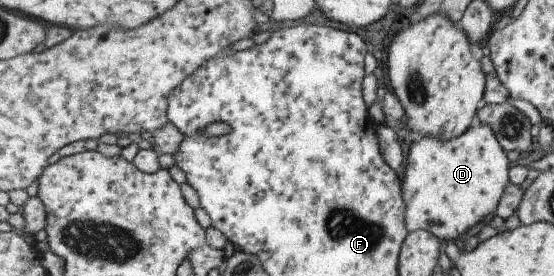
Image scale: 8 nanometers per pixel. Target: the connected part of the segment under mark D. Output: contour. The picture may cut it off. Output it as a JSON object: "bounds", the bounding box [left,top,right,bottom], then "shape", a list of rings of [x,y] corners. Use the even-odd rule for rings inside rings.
{"bounds":[400,125,509,242],"shape":[[[488,125],[468,127],[460,136],[449,141],[422,137],[412,143],[406,156],[404,174],[400,177],[401,197],[404,203],[403,221],[407,232],[423,230],[435,236],[439,242],[452,241],[466,230],[476,226],[488,214],[495,212],[503,192],[509,187],[508,160],[505,151],[496,142]]]}

